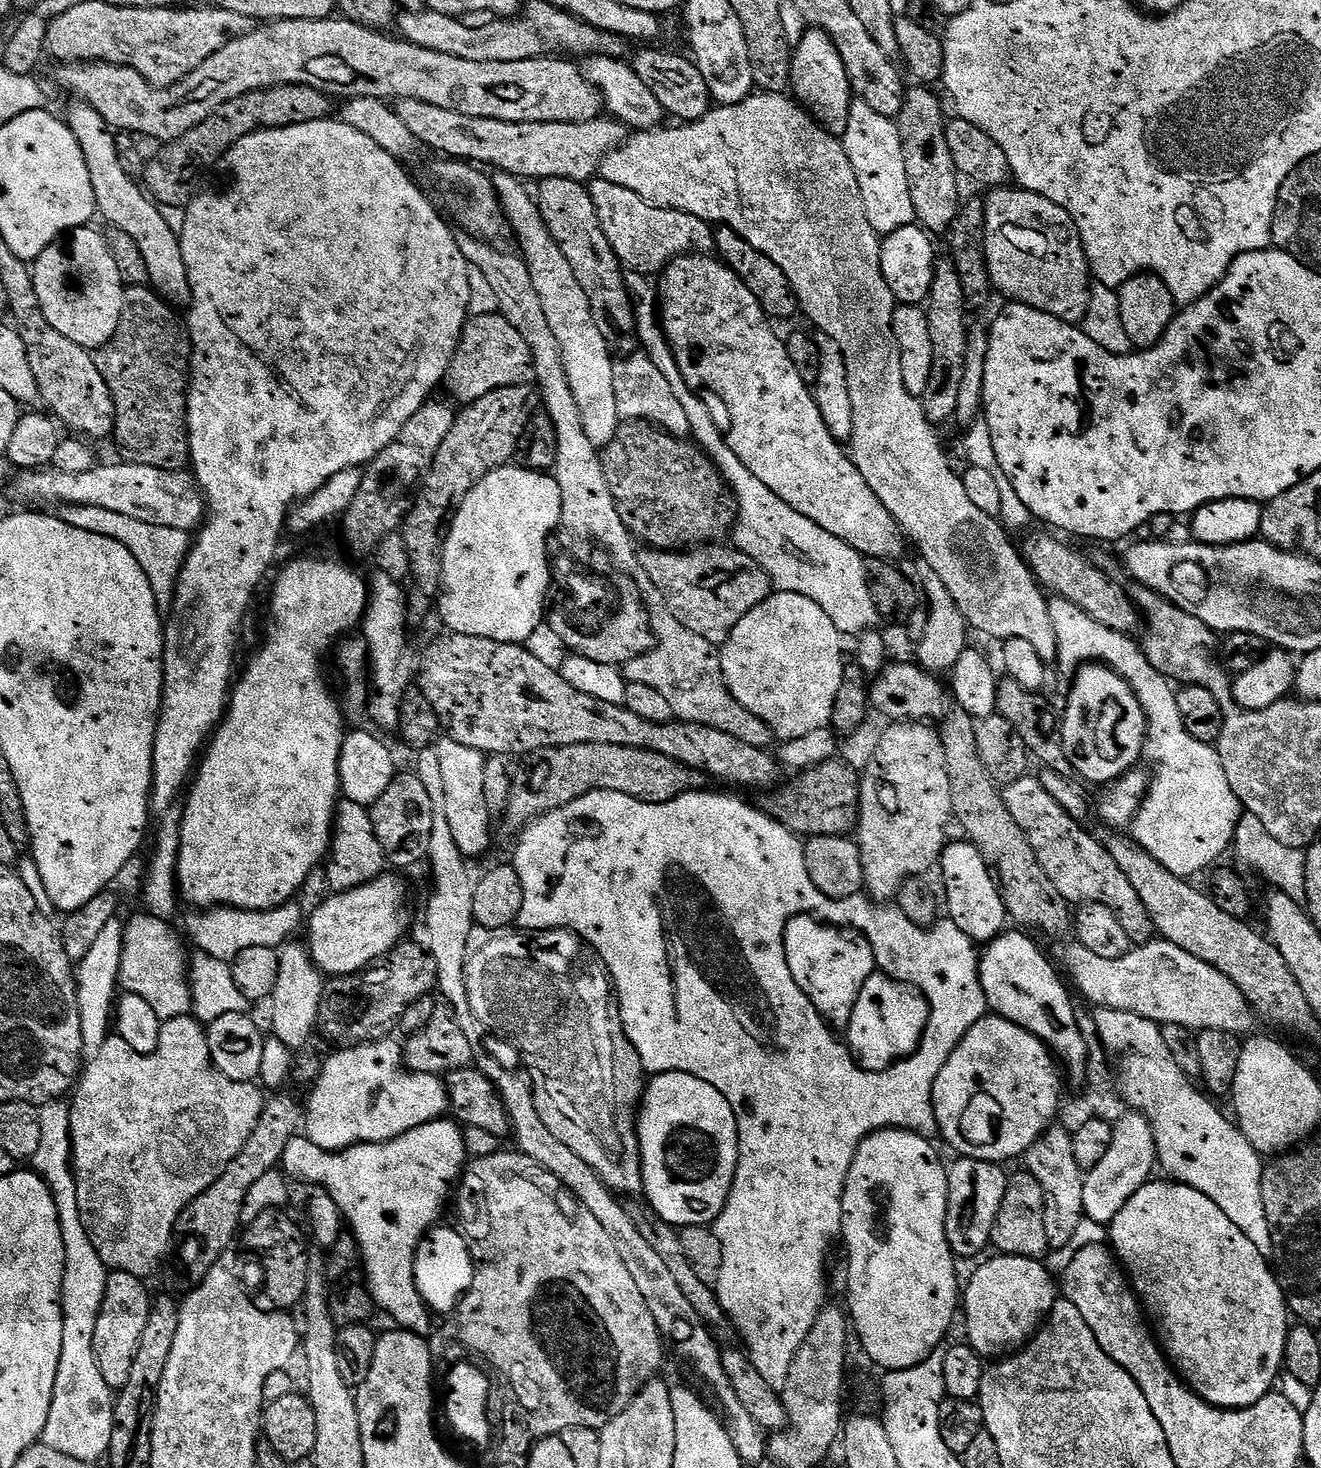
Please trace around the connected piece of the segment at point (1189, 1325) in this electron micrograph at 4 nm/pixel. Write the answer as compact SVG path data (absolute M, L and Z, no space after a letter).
M1156 1183L1144 1184L1133 1194L1130 1202L1126 1202L1126 1206L1122 1206L1122 1210L1118 1210L1118 1214L1112 1219L1110 1225L1110 1231L1112 1231L1110 1247L1116 1259L1120 1261L1159 1343L1184 1383L1215 1408L1254 1406L1254 1402L1258 1402L1258 1398L1273 1391L1274 1385L1281 1375L1286 1338L1290 1327L1288 1301L1284 1299L1284 1292L1280 1289L1279 1282L1276 1281L1273 1265L1270 1263L1269 1257L1263 1256L1258 1250L1258 1246L1254 1246L1254 1242L1250 1242L1250 1238L1246 1238L1246 1234L1242 1234L1242 1230L1238 1230L1238 1226L1234 1226L1234 1222L1230 1222L1230 1218L1226 1218L1226 1214L1222 1214L1222 1210L1218 1210L1218 1206L1214 1206L1214 1202L1210 1202L1210 1198L1206 1198L1206 1194L1185 1184Z

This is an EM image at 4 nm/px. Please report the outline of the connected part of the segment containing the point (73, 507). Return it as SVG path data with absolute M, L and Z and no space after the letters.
M69 504L59 509L58 515L70 526L78 526L78 530L90 530L90 534L102 534L106 538L114 538L114 542L122 542L122 546L126 546L126 550L130 550L130 554L138 558L138 566L142 566L154 590L158 607L162 610L173 607L176 580L188 557L189 533L182 530L170 530L170 526L150 526L146 522L138 522L138 518L126 518L126 514L104 510L102 506Z

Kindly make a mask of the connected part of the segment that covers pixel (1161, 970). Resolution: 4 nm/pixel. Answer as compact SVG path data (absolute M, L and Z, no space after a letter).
M1153 938L1149 944L1133 947L1122 958L1098 958L1094 950L1086 950L1078 942L1071 943L1064 948L1067 979L1096 1008L1126 1010L1161 1026L1173 1024L1200 1032L1226 1030L1248 1034L1258 1024L1250 1002L1222 970L1214 970L1202 958L1194 958L1194 954L1166 939Z

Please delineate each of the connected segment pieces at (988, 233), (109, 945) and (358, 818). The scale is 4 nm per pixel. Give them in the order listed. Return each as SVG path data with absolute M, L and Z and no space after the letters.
M1019 186L994 188L987 195L983 197L984 253L993 289L1008 296L1004 298L1009 301L1042 310L1068 324L1079 325L1088 313L1090 269L1071 214L1062 206L1050 202L1050 198L1027 192Z
M119 919L110 921L102 934L94 941L94 946L86 958L78 964L78 1000L82 1018L82 1036L85 1049L95 1050L110 1034L110 1021L114 1016L114 1001L118 996L122 946L124 945L124 924Z
M341 799L336 805L334 831L330 845L330 855L326 860L326 873L333 893L354 890L371 880L385 875L386 857L378 834L374 834L371 811L358 802Z

